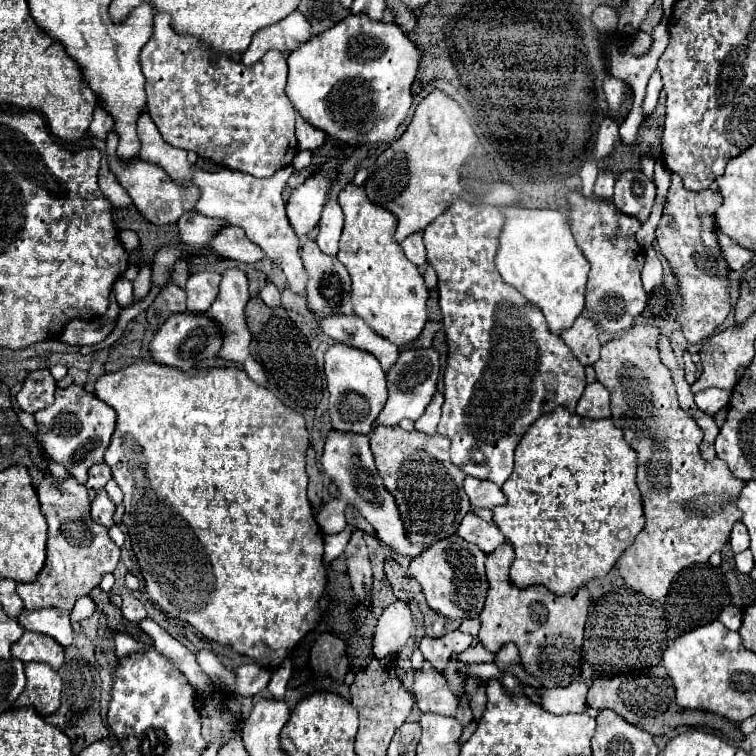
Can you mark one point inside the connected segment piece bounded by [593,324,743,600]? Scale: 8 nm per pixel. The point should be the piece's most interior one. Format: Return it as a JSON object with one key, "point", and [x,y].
{"point":[689,504]}

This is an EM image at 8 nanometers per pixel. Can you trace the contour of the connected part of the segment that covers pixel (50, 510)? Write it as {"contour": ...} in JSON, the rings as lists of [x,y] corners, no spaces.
{"contour":[[[53,476],[45,478],[39,488],[39,502],[43,516],[49,524],[49,542],[47,542],[47,560],[45,568],[31,584],[17,584],[17,594],[21,596],[27,610],[41,608],[61,608],[71,612],[77,596],[89,594],[101,582],[101,576],[113,572],[113,558],[119,558],[119,546],[111,540],[105,526],[93,524],[89,516],[89,496],[85,486],[77,484],[73,478],[57,482]]]}

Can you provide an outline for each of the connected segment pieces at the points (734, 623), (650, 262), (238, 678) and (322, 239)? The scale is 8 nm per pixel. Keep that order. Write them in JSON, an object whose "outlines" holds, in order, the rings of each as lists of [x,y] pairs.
{"outlines":[[[[727,606],[727,608],[721,612],[719,620],[721,620],[729,630],[737,630],[737,628],[741,626],[741,610],[739,610],[737,606]]],[[[649,246],[645,250],[645,268],[643,268],[643,288],[647,292],[651,292],[653,288],[661,286],[661,280],[663,280],[663,270],[661,270],[661,262],[657,258],[657,252],[653,246]]],[[[259,664],[239,666],[235,670],[235,692],[239,696],[255,696],[271,680],[271,672]]],[[[327,200],[323,216],[319,220],[319,236],[317,236],[317,244],[325,254],[329,256],[337,254],[341,230],[343,230],[343,210],[337,200]]]]}

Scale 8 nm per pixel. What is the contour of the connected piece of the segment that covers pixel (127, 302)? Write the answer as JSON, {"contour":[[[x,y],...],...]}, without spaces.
{"contour":[[[119,278],[115,284],[115,296],[121,308],[127,308],[133,304],[133,283],[127,278]]]}

